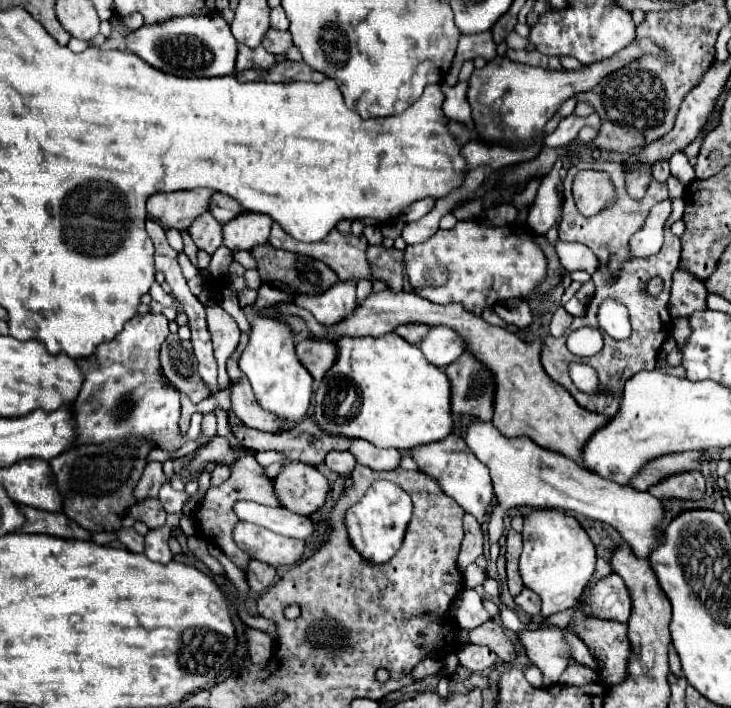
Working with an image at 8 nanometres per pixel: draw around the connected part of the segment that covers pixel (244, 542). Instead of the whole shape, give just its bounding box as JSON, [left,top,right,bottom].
[234,523,304,567]

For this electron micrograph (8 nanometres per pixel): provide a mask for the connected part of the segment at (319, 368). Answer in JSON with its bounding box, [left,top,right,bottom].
[296,339,338,383]

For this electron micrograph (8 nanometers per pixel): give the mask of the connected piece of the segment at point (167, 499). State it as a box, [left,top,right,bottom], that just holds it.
[160,483,190,513]

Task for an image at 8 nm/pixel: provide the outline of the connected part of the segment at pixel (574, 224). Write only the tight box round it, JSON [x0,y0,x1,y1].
[540,161,684,417]

